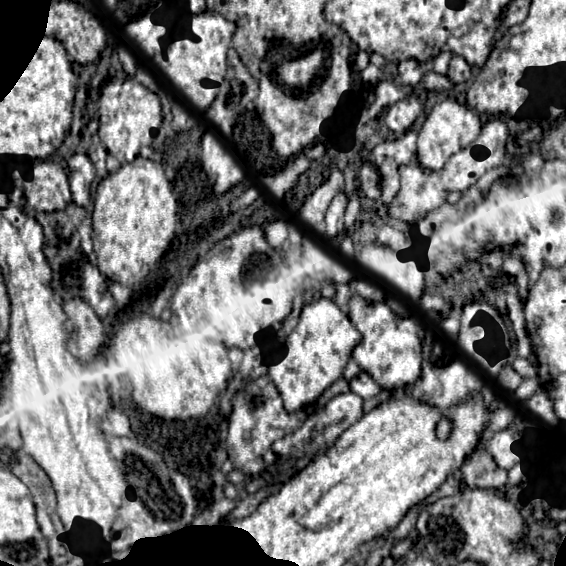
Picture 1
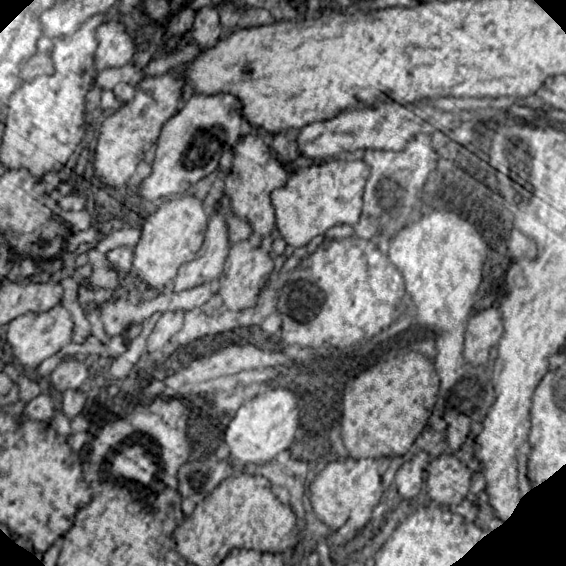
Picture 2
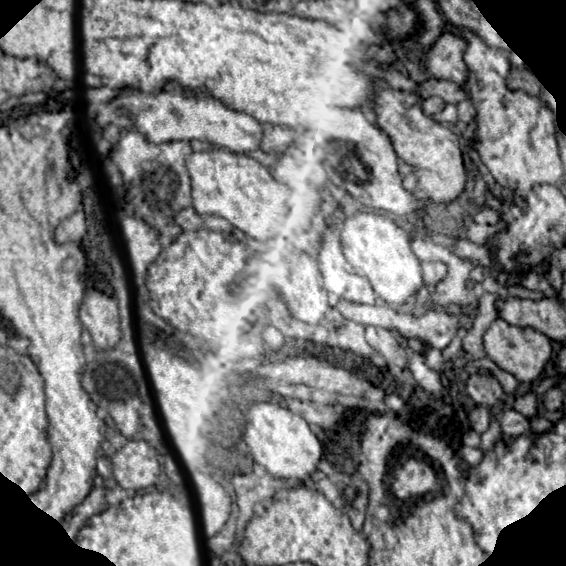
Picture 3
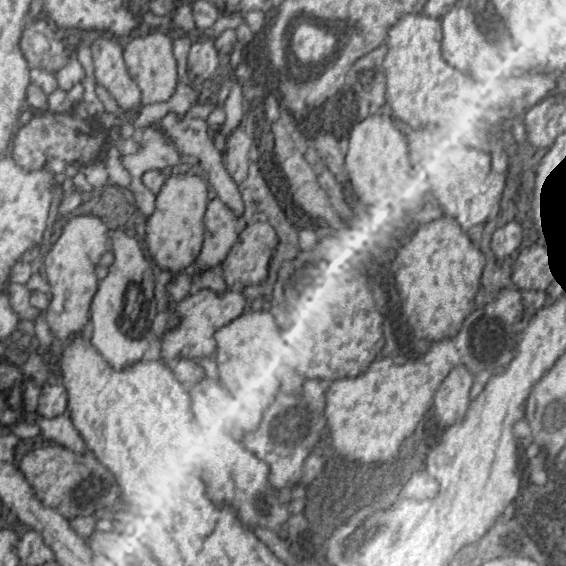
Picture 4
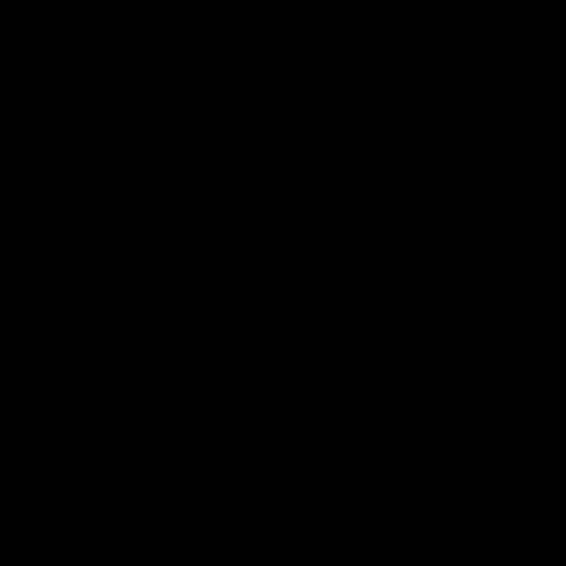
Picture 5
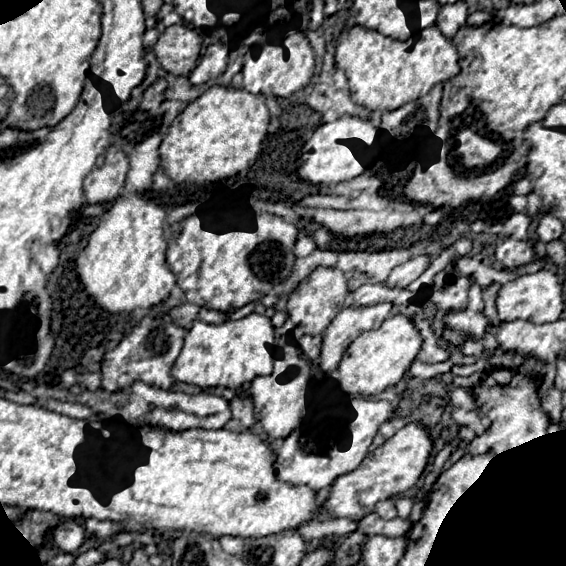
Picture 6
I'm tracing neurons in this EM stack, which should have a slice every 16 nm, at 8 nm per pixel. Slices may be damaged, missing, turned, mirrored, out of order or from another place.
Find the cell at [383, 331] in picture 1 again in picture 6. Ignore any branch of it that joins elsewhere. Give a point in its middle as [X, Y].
[280, 399]

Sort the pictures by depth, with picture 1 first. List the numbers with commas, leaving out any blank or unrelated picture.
1, 6, 2, 3, 4

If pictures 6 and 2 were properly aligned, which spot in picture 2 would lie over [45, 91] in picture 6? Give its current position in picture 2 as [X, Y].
[564, 403]

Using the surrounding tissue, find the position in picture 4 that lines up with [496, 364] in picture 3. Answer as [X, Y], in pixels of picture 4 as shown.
[177, 70]

